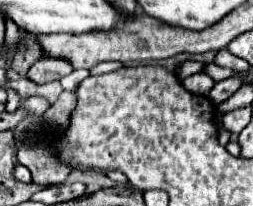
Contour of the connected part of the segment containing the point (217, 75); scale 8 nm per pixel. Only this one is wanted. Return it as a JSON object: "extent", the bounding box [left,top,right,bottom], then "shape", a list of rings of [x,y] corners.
{"extent":[205,63,237,81],"shape":[[[215,63],[207,65],[207,67],[205,67],[205,73],[207,73],[213,81],[223,81],[223,79],[229,79],[229,77],[235,77],[235,75],[237,75],[237,71],[225,69],[225,67],[217,67]]]}

